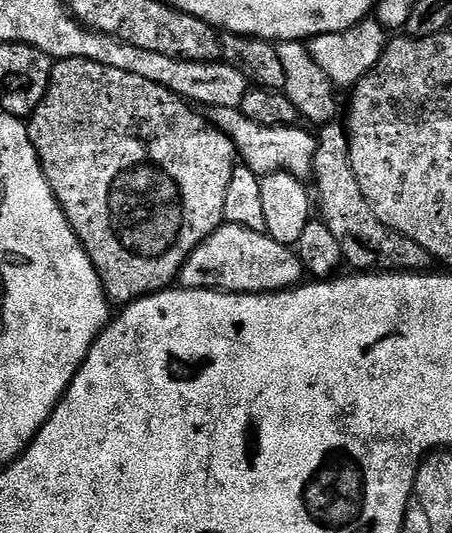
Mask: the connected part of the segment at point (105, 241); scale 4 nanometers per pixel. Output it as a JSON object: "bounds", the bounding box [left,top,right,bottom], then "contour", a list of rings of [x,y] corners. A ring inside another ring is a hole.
{"bounds":[27,59,238,305],"contour":[[[62,59],[53,66],[52,76],[46,93],[38,109],[27,120],[30,141],[36,150],[36,156],[44,170],[46,181],[70,225],[78,237],[84,252],[90,257],[94,269],[104,286],[104,294],[116,305],[127,305],[143,295],[153,295],[155,291],[171,288],[177,282],[180,267],[190,257],[190,253],[210,233],[214,233],[224,223],[226,209],[226,189],[230,186],[230,173],[238,165],[238,156],[234,145],[207,118],[199,115],[193,104],[187,99],[180,99],[170,89],[154,85],[138,77],[138,73],[126,73],[122,69],[110,69],[110,65],[98,65],[98,61],[85,59]]]}

